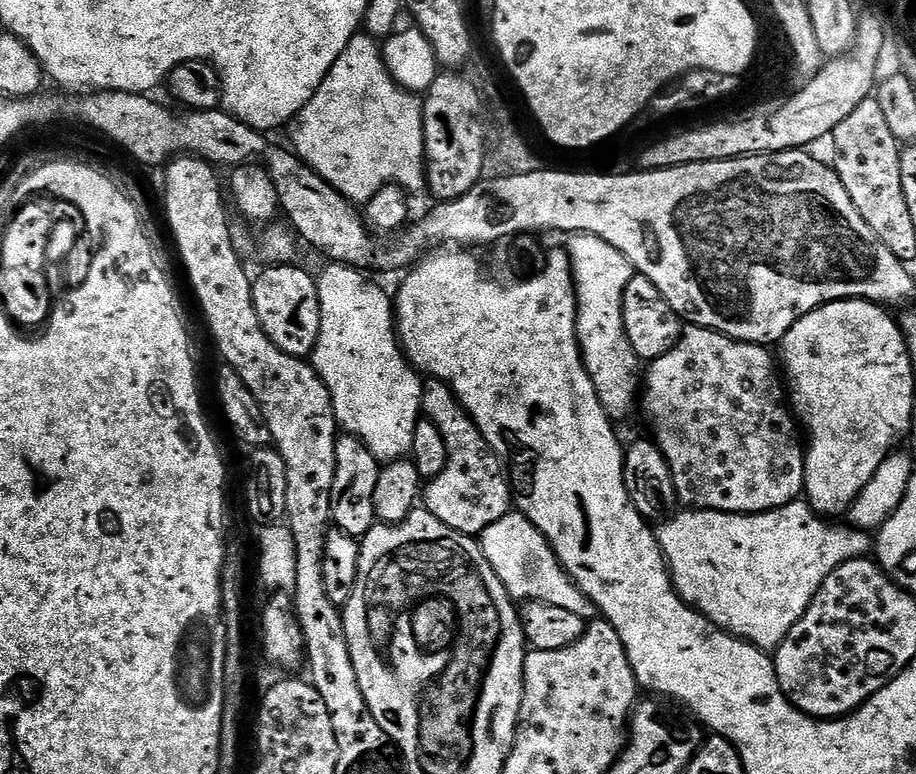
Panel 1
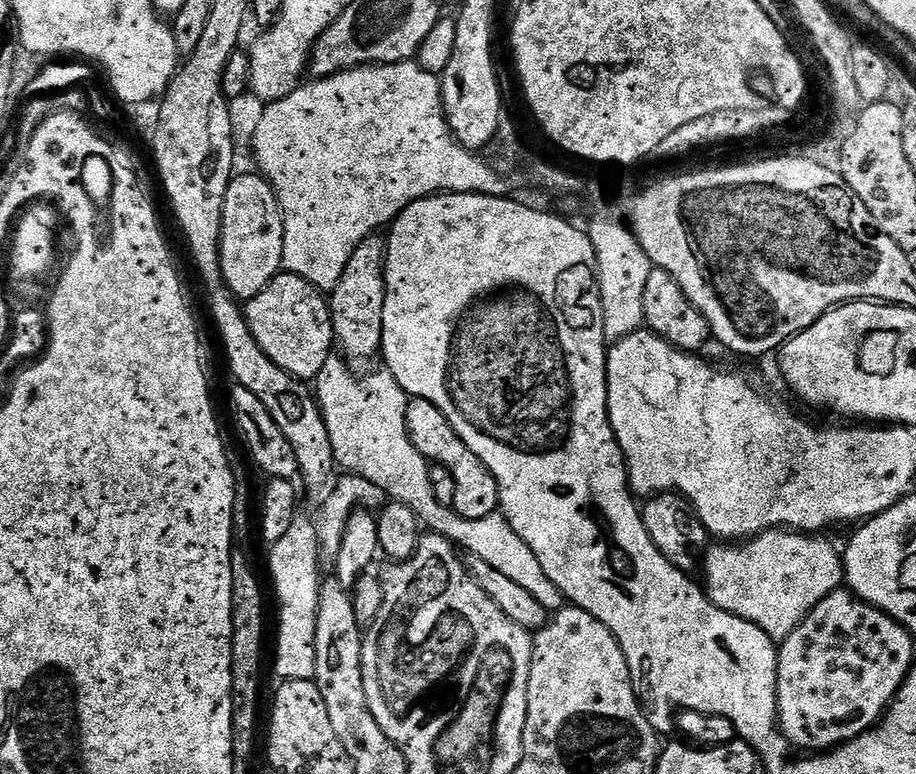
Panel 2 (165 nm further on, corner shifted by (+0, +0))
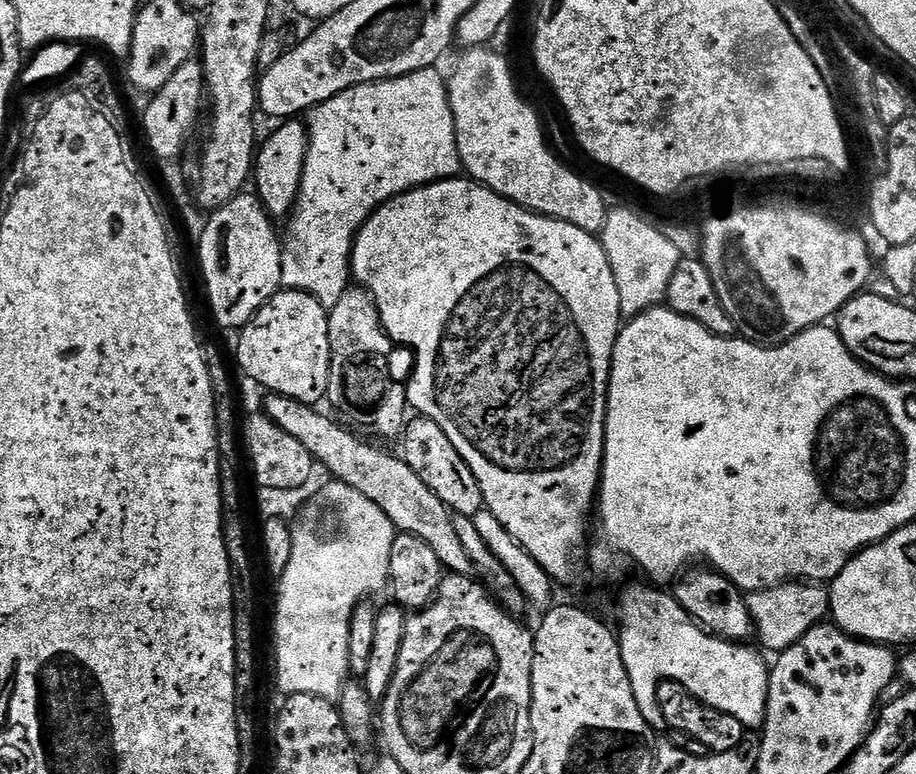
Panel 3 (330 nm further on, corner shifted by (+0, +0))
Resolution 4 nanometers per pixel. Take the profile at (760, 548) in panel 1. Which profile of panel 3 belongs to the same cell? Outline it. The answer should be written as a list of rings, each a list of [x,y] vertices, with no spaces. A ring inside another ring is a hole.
[[[789,582],[777,588],[753,592],[747,597],[752,623],[758,633],[758,640],[772,651],[784,652],[794,642],[801,640],[815,624],[821,623],[830,612],[830,592],[816,582]]]

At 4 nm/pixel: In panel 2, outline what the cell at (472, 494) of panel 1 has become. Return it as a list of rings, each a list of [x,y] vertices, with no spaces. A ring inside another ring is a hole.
[[[409,399],[406,406],[406,430],[410,434],[410,442],[414,442],[416,449],[429,462],[445,467],[453,475],[454,484],[457,486],[457,497],[454,498],[452,507],[462,519],[486,518],[499,509],[500,491],[494,474],[490,474],[490,470],[476,457],[474,450],[470,450],[470,446],[466,446],[466,442],[462,442],[462,438],[458,438],[454,426],[450,426],[446,414],[442,414],[442,410],[438,410],[438,406],[434,406],[434,402]]]

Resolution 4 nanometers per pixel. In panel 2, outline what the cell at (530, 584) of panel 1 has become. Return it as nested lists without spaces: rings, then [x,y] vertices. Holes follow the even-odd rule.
[[[334,354],[326,362],[326,366],[322,366],[314,381],[314,395],[324,415],[326,430],[330,434],[330,446],[334,450],[337,465],[347,475],[361,476],[366,478],[366,482],[378,486],[389,501],[410,506],[410,510],[414,510],[414,514],[428,532],[436,532],[439,536],[446,537],[463,551],[465,548],[468,556],[482,558],[482,562],[494,566],[494,570],[500,571],[504,577],[511,578],[516,585],[525,588],[533,598],[538,598],[538,602],[542,602],[544,608],[559,610],[565,607],[566,601],[562,590],[558,590],[558,586],[554,586],[554,582],[546,578],[546,570],[542,570],[542,562],[538,562],[538,558],[534,558],[534,550],[530,550],[530,546],[526,546],[526,542],[518,538],[518,534],[514,534],[503,512],[497,510],[486,518],[464,520],[456,513],[455,508],[438,502],[428,477],[430,462],[416,449],[414,442],[410,442],[410,434],[406,430],[406,406],[410,397],[402,390],[402,386],[398,386],[394,374],[390,374],[387,370],[379,370],[380,372],[372,372],[369,376],[355,376],[348,368],[351,368],[349,361]]]

